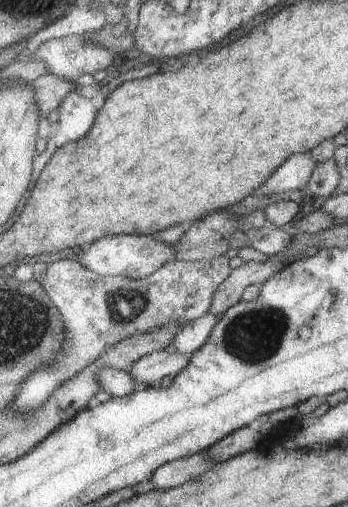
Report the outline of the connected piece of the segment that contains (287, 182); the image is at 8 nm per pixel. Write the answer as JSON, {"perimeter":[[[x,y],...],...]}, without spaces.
{"perimeter":[[[310,152],[293,154],[255,191],[255,194],[262,198],[297,188],[306,189],[315,165],[315,159]]]}

